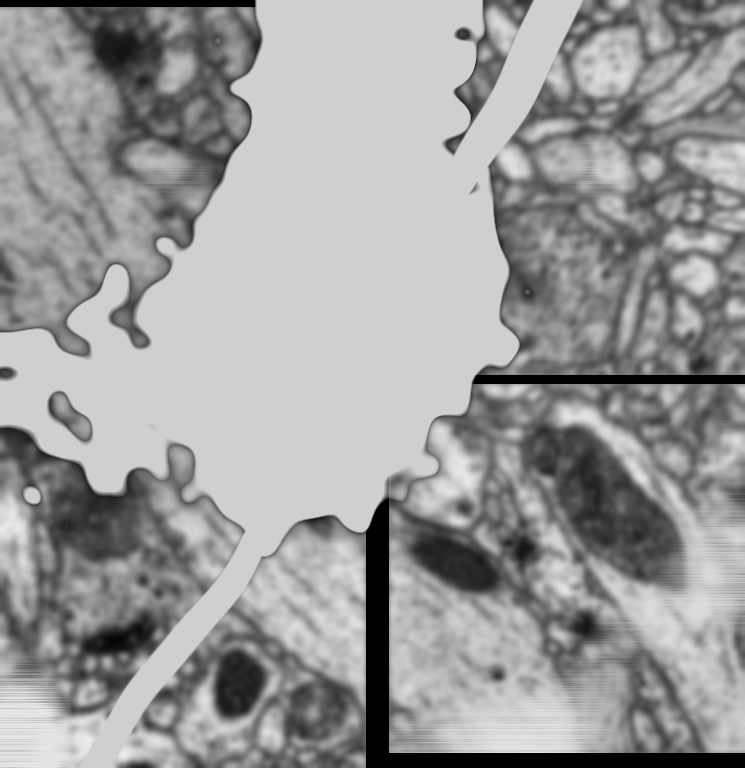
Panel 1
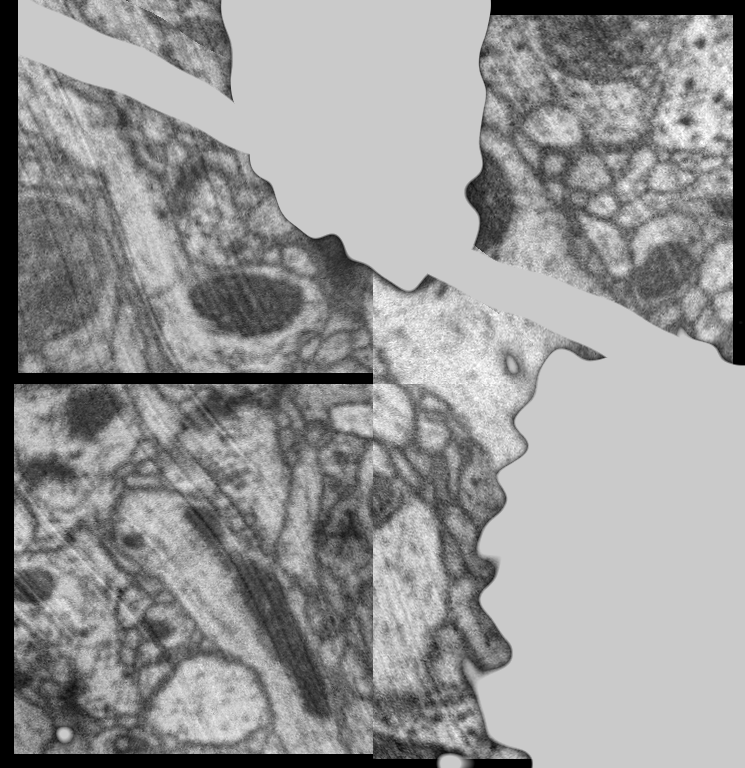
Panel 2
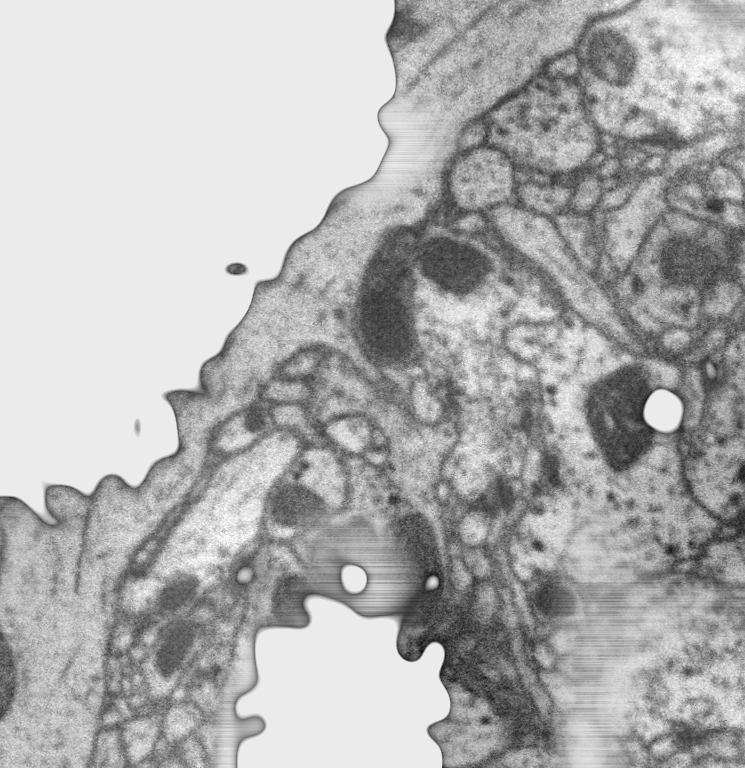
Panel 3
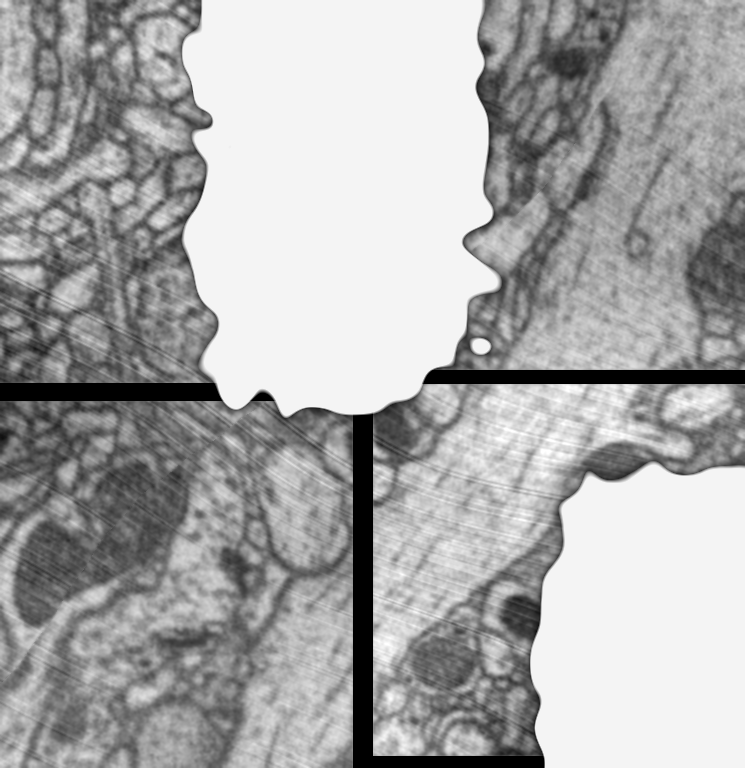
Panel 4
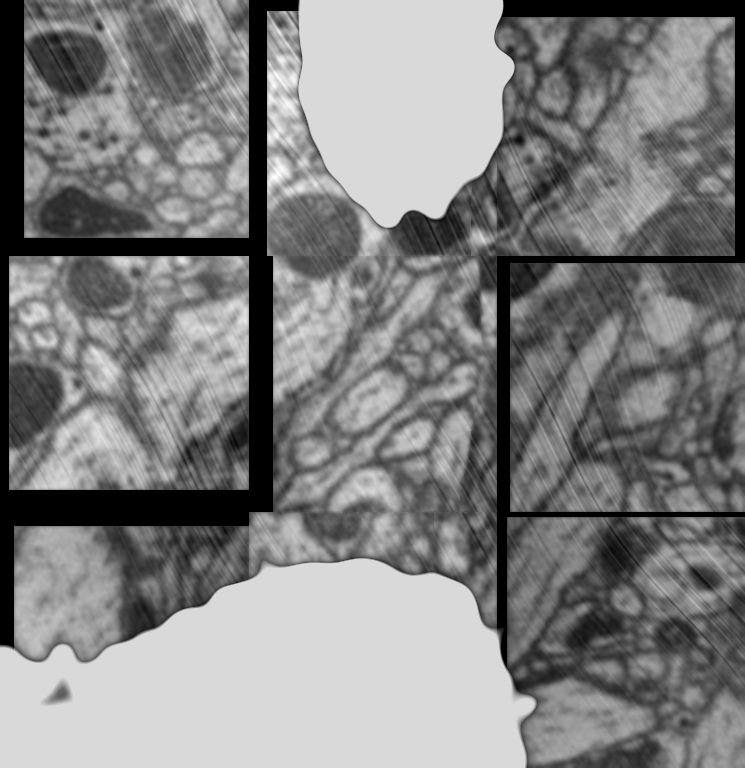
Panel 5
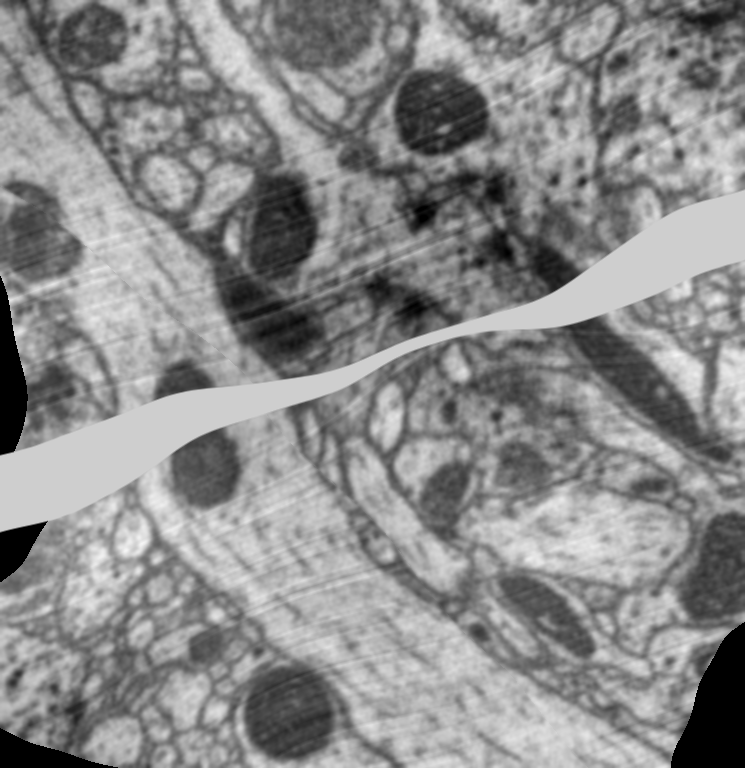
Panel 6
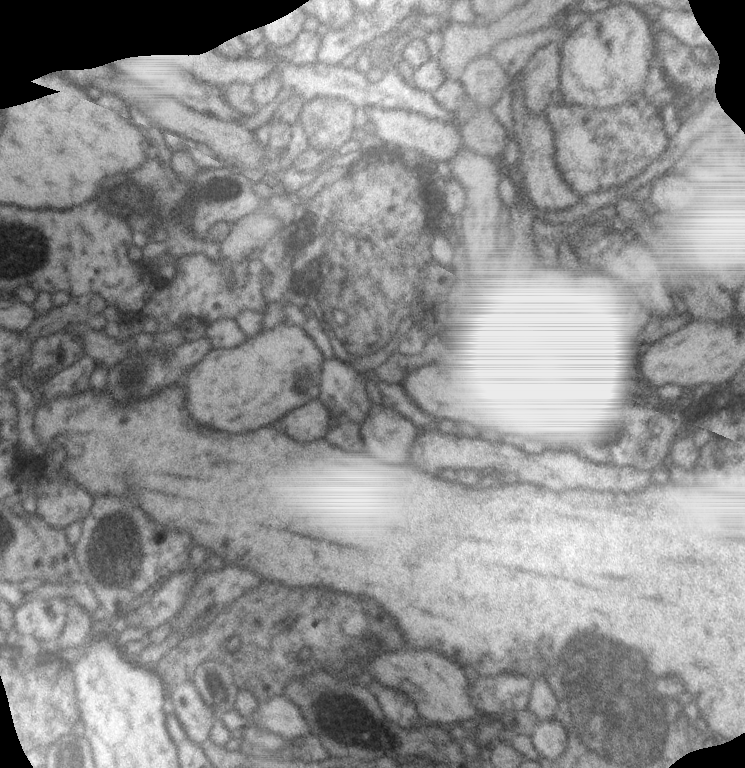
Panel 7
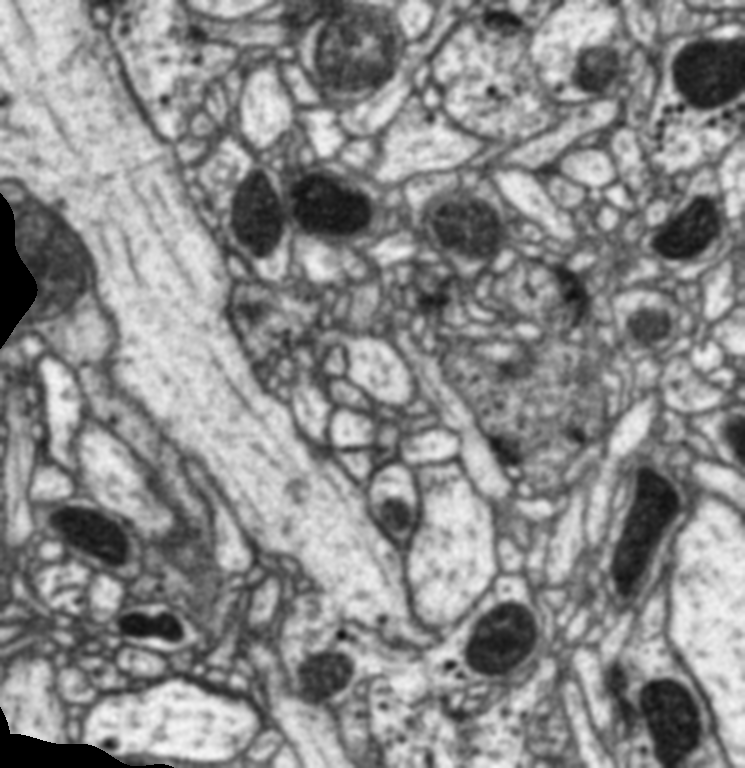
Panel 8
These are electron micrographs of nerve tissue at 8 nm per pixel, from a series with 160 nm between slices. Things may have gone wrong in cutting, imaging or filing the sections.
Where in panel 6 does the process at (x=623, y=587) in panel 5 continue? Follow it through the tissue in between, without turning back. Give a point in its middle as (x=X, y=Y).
(x=643, y=206)

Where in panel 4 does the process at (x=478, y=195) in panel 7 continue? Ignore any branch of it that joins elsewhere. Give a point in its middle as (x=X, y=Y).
(x=175, y=209)

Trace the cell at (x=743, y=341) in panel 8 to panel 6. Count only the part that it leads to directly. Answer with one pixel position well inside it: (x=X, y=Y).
(x=186, y=694)

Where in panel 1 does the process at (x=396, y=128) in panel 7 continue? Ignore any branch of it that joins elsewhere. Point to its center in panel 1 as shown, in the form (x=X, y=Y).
(x=695, y=273)

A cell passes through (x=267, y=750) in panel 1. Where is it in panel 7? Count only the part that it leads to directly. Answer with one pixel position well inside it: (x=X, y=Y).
(x=165, y=604)

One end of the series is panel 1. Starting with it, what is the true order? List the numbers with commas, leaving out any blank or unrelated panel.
1, 4, 7, 8, 5, 2, 6, 3

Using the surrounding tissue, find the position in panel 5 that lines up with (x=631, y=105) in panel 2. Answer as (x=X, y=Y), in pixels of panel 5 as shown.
(x=151, y=120)

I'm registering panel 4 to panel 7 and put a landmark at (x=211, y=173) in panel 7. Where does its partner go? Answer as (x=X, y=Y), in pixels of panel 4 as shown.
(x=60, y=491)

